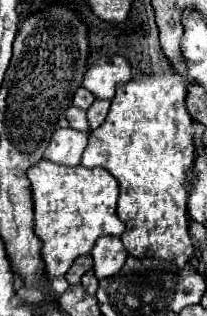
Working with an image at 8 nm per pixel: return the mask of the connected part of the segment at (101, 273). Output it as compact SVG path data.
M99 237L93 251L93 271L97 275L97 279L105 279L105 277L113 277L121 271L121 267L125 265L127 253L125 247L121 243L119 237Z

